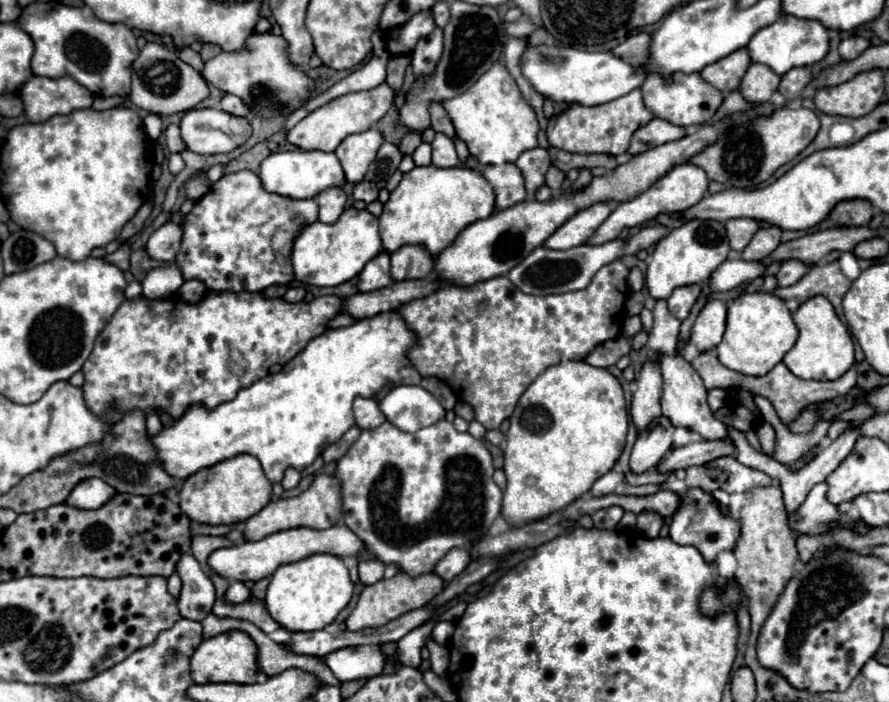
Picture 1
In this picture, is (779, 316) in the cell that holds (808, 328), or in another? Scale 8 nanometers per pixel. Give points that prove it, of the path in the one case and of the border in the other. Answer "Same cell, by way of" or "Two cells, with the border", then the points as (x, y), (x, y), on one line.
Two cells, with the border (783, 361), (785, 354), (795, 346), (798, 338), (797, 325), (793, 320), (792, 313)

